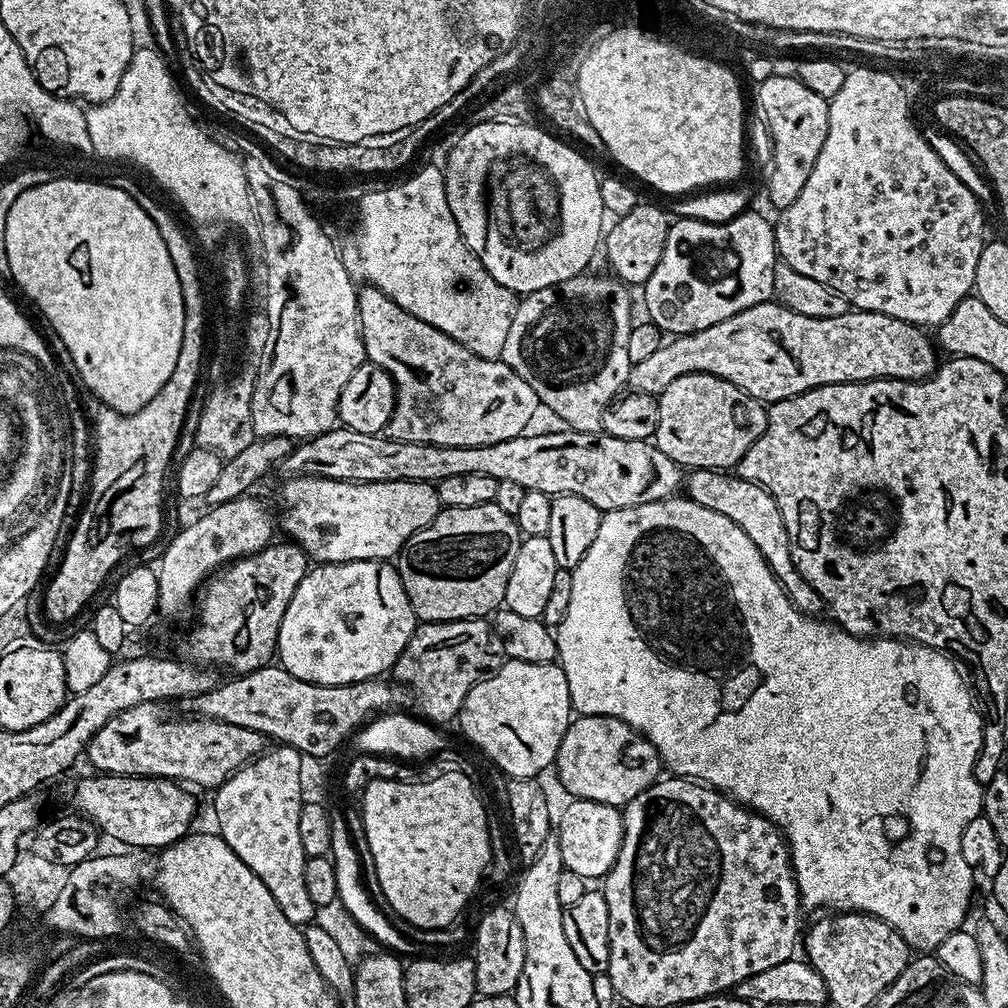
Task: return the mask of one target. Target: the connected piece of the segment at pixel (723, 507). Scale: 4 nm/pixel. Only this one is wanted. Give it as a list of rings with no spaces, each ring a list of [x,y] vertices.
[[[694,468],[686,476],[686,496],[698,506],[706,506],[706,510],[718,510],[718,514],[726,514],[726,518],[730,518],[730,522],[734,522],[734,526],[738,526],[742,534],[754,542],[754,546],[758,546],[758,554],[762,554],[766,566],[770,566],[774,578],[799,612],[816,616],[825,611],[826,605],[818,590],[814,590],[814,586],[810,586],[810,582],[798,574],[798,566],[794,566],[794,558],[790,554],[790,534],[786,534],[782,510],[778,510],[778,502],[761,484],[728,470]]]

